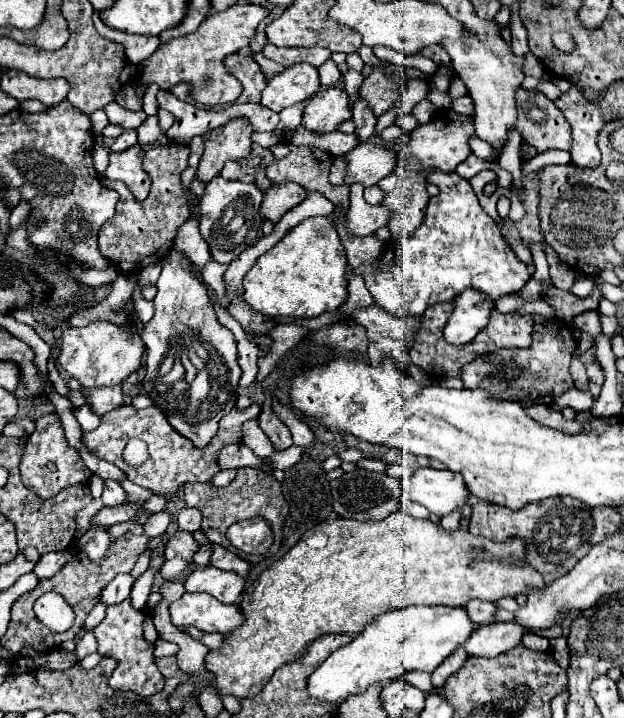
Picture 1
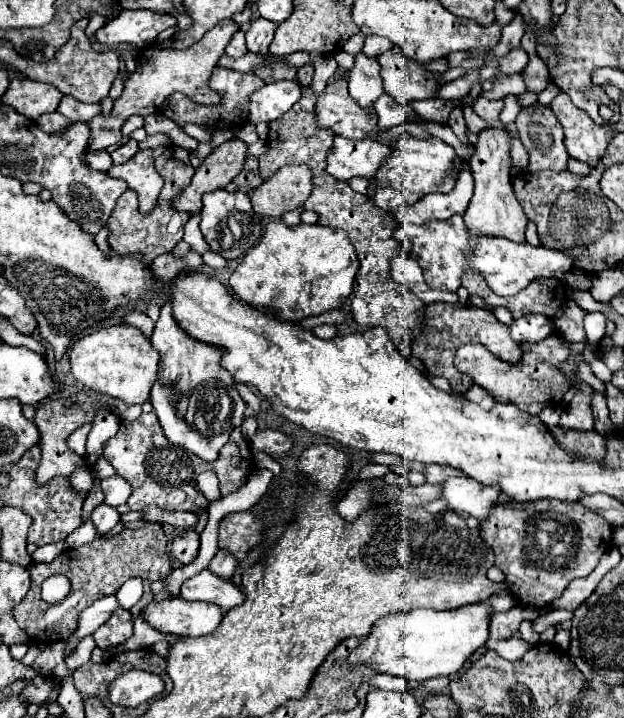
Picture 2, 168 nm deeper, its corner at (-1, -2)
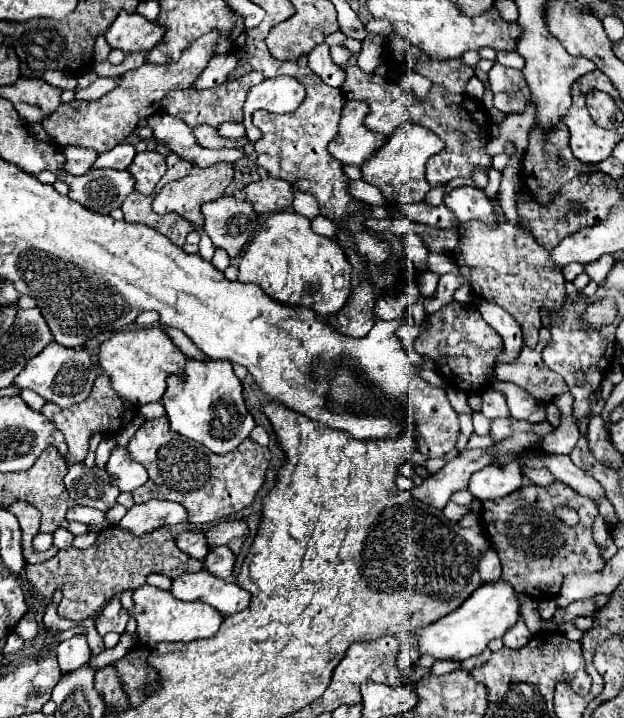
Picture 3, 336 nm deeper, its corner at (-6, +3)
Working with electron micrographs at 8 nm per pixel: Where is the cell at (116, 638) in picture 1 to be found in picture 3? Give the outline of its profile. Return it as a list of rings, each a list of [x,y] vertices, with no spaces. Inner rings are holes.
[[[113,598],[109,604],[105,604],[105,608],[99,612],[97,620],[95,620],[95,628],[97,632],[103,636],[107,632],[125,632],[125,626],[129,622],[129,612],[123,608],[119,598]]]

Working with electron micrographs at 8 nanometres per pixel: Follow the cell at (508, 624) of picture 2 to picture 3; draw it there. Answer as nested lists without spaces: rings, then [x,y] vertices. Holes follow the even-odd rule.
[[[519,618],[519,622],[515,624],[515,628],[511,628],[511,630],[503,636],[505,648],[511,648],[511,650],[523,648],[529,640],[531,640],[531,632],[529,632],[527,626],[523,624],[523,618]]]

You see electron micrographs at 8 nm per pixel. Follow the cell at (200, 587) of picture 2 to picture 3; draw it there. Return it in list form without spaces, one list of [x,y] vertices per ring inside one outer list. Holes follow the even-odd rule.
[[[207,570],[173,578],[171,594],[183,602],[201,600],[221,614],[235,614],[239,610],[245,610],[251,600],[251,594],[247,590],[243,590],[235,582],[215,578]]]

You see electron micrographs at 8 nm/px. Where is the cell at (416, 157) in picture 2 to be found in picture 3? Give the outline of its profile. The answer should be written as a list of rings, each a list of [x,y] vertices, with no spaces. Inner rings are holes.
[[[403,124],[397,128],[397,132],[393,132],[387,142],[375,152],[375,156],[367,158],[361,164],[361,180],[367,184],[373,184],[381,190],[383,198],[387,200],[387,204],[415,204],[415,202],[423,202],[427,192],[429,192],[429,182],[425,180],[425,164],[427,160],[443,150],[443,142],[439,140],[439,136],[435,136],[431,130],[419,126],[419,124]]]

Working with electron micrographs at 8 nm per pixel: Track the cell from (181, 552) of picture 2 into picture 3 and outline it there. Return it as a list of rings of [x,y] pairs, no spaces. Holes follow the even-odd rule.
[[[181,532],[177,536],[177,546],[189,554],[191,558],[199,558],[203,560],[209,552],[209,546],[207,546],[207,540],[205,540],[205,534],[203,532]]]

